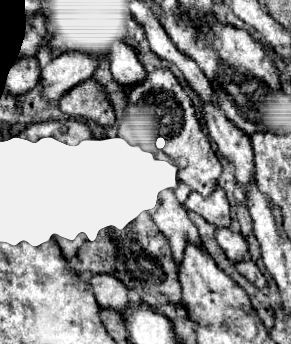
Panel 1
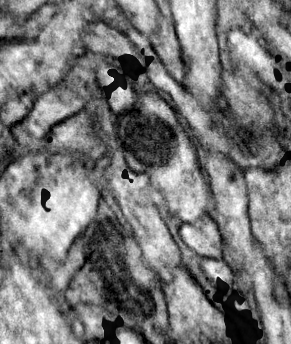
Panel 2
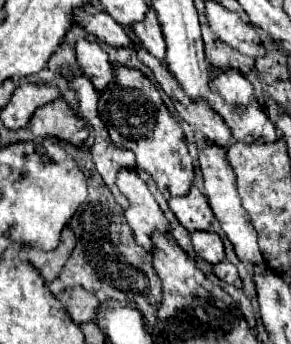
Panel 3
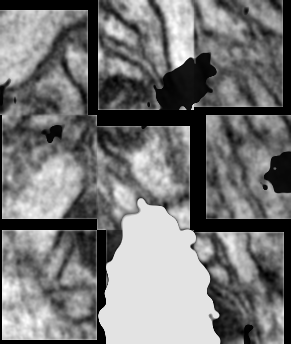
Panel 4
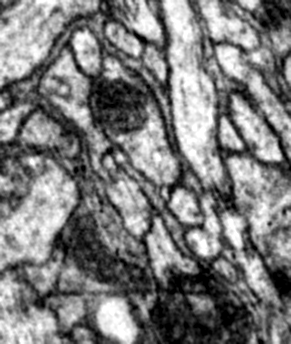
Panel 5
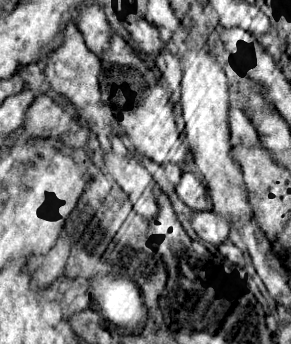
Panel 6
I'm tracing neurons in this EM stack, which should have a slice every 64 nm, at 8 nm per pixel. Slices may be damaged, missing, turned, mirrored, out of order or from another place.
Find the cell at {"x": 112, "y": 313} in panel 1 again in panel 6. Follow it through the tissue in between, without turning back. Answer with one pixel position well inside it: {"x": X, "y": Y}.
{"x": 85, "y": 324}

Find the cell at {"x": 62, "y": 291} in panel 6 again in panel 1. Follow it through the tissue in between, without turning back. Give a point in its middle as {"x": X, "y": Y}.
{"x": 111, "y": 294}

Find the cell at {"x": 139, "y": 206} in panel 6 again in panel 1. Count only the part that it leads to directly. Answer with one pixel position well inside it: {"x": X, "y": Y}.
{"x": 173, "y": 221}

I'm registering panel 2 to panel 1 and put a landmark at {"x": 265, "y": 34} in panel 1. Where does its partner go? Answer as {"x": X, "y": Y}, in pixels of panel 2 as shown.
{"x": 263, "y": 68}

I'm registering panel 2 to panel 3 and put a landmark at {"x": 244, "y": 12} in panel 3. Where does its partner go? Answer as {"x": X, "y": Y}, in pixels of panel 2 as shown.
{"x": 264, "y": 41}

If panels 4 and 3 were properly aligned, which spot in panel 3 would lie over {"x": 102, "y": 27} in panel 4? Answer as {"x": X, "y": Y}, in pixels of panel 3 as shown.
{"x": 101, "y": 33}

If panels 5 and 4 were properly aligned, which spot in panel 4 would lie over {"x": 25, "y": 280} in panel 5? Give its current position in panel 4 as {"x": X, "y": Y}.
{"x": 26, "y": 276}

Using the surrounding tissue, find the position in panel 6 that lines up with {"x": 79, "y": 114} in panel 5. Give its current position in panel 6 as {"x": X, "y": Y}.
{"x": 89, "y": 98}

